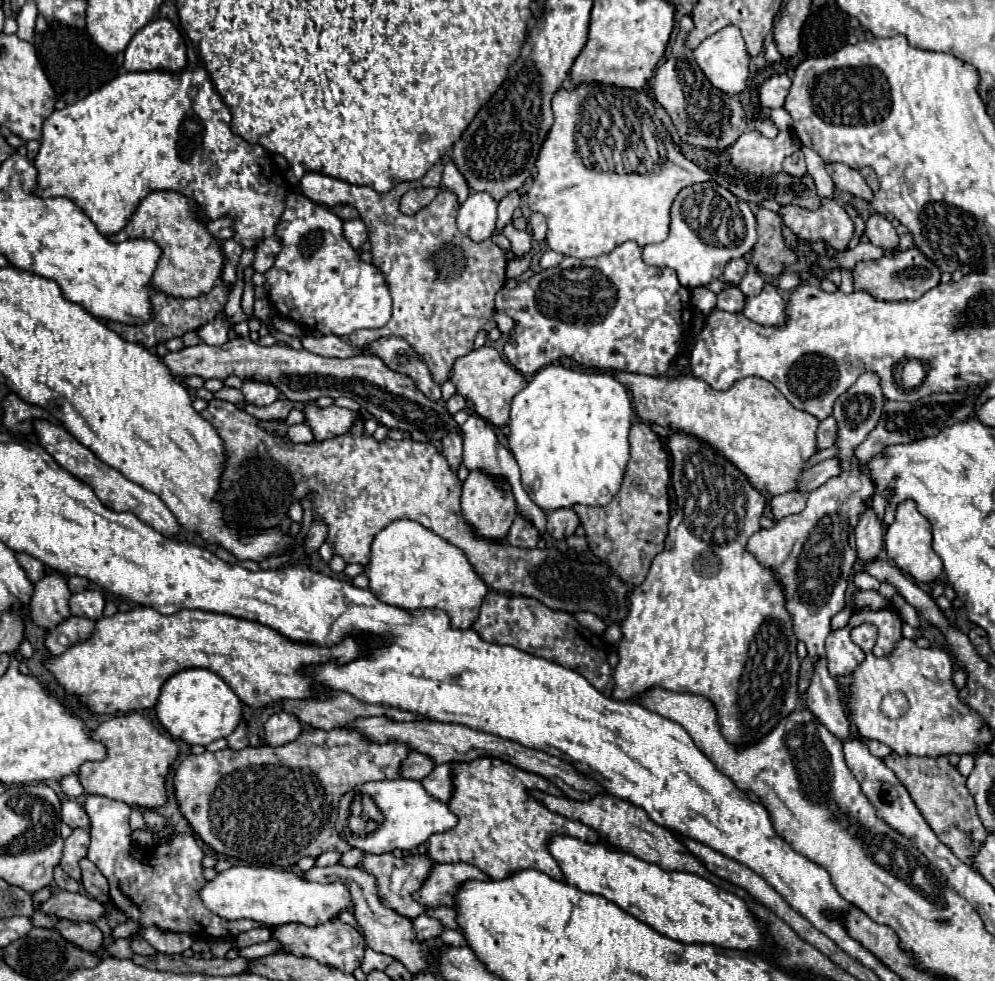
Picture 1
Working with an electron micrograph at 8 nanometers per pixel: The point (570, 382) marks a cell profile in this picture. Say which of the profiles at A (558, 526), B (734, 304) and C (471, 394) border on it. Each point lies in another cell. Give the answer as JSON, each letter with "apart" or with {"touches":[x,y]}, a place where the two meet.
{"A":{"touches":[559,507]},"B":"apart","C":{"touches":[511,403]}}

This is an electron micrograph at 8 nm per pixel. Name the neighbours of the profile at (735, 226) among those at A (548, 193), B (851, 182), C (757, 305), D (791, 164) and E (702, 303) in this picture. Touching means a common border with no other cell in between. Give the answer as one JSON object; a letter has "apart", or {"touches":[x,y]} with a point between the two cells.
{"A":{"touches":[670,211]},"B":"apart","C":"apart","D":"apart","E":{"touches":[696,287]}}

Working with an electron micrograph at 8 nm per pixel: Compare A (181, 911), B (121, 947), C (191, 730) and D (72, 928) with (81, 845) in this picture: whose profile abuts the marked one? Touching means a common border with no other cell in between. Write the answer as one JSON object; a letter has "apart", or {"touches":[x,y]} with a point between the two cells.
{"A":{"touches":[89,842]},"B":"apart","C":"apart","D":"apart"}

